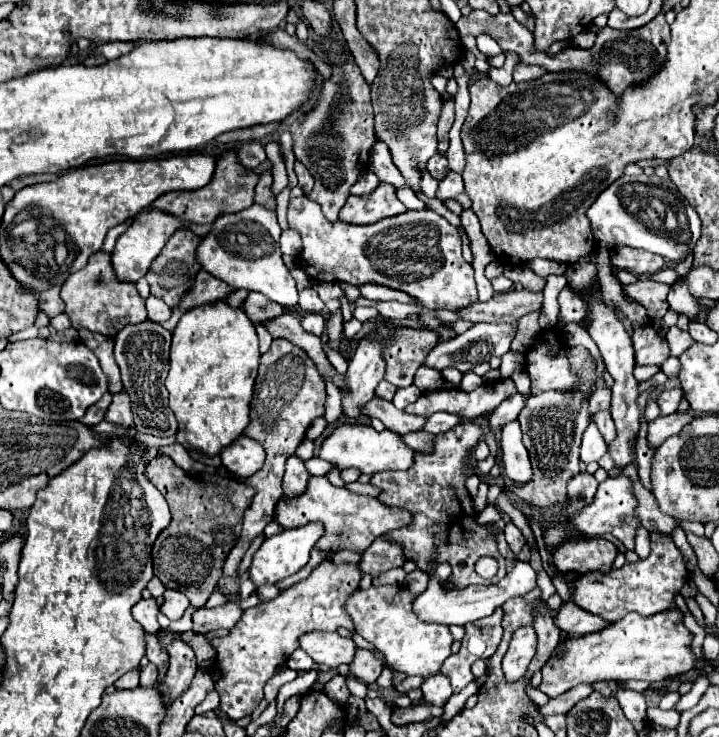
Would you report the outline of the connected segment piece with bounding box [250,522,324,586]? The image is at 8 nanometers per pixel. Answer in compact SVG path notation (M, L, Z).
M312 522L312 524L304 524L300 528L282 530L280 534L266 538L262 542L262 546L258 548L258 552L254 554L254 562L250 566L250 580L256 586L264 586L264 584L276 584L278 580L292 576L294 572L298 572L302 566L308 564L310 550L316 546L316 542L322 538L322 534L324 534L324 524Z

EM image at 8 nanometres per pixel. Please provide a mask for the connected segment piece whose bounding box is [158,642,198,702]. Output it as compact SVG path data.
M182 642L172 644L168 654L170 654L170 668L164 684L158 686L164 696L164 702L176 700L178 692L186 690L186 684L190 684L190 680L194 678L194 672L198 670L196 656L188 644L182 644Z

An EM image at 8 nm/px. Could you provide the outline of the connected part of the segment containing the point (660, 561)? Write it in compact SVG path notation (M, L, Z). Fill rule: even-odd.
M650 536L650 540L652 540L652 554L646 560L640 560L636 564L624 564L624 568L620 570L614 568L612 572L602 574L602 576L594 572L590 576L576 578L572 600L580 608L602 616L608 622L618 622L628 612L652 616L652 614L664 612L666 608L672 608L674 596L680 592L680 588L684 586L690 574L672 538L666 540L666 536Z

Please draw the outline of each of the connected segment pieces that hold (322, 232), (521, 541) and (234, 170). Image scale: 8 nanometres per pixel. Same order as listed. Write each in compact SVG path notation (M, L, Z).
M300 196L290 200L288 224L302 234L304 246L298 262L312 280L348 282L354 286L374 282L402 290L424 308L418 314L418 322L436 332L440 342L452 340L456 332L450 326L444 326L432 312L438 308L460 310L478 300L474 268L462 258L462 238L458 228L432 210L408 210L402 216L392 216L366 226L346 222L330 224L318 204Z
M508 522L506 528L504 528L504 536L506 536L506 542L508 542L510 552L514 552L514 556L518 556L518 552L520 552L522 546L526 544L524 534L514 526L514 522Z
M226 152L218 158L216 172L214 172L210 184L206 184L200 190L192 190L192 192L184 190L184 192L162 194L158 200L154 200L150 204L150 210L160 210L166 214L172 214L172 216L176 216L184 222L190 222L190 224L210 224L220 214L230 214L230 212L240 212L244 208L250 208L254 202L256 182L258 182L258 176L238 164L236 152Z

